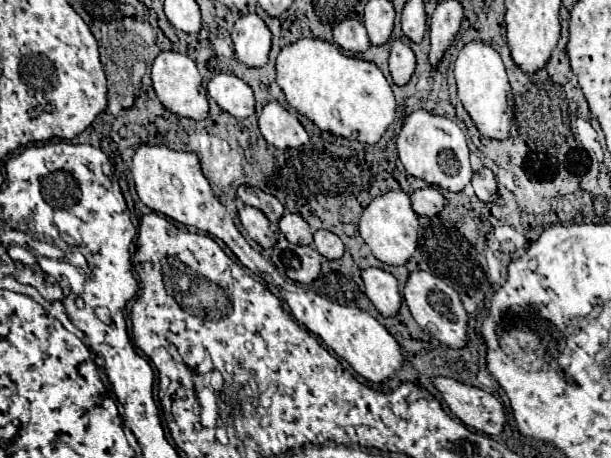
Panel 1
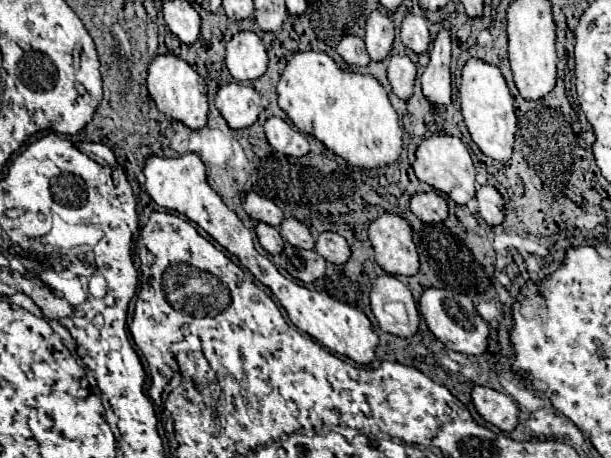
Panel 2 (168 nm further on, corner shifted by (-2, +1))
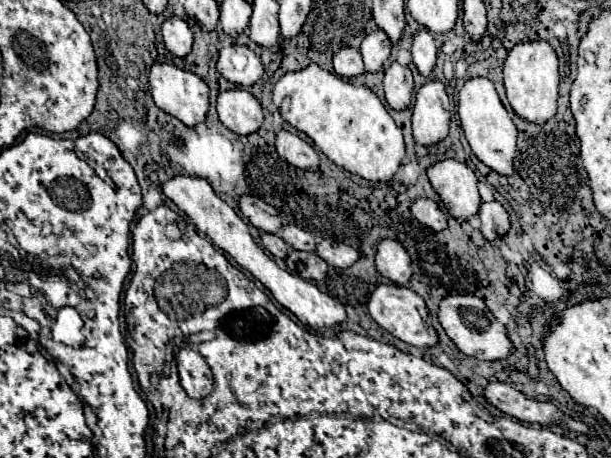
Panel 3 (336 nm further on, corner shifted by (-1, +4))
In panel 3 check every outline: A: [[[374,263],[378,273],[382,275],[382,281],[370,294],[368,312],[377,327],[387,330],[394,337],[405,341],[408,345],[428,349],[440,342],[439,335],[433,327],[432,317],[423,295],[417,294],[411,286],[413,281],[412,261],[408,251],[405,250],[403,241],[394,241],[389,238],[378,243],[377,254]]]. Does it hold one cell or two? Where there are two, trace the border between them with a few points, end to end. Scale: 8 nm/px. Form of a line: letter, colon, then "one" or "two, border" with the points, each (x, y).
A: two, border (384, 280), (397, 284), (410, 285)

